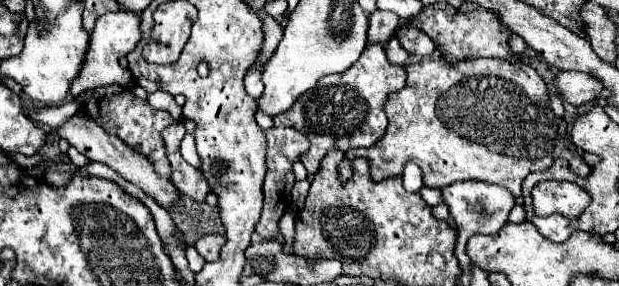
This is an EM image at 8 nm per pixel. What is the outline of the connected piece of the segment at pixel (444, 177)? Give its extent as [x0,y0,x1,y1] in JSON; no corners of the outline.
[348,59,590,197]

